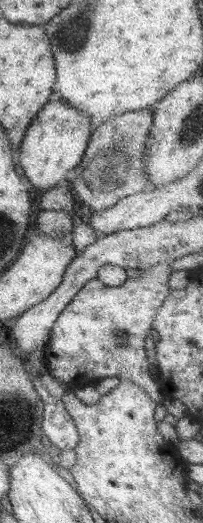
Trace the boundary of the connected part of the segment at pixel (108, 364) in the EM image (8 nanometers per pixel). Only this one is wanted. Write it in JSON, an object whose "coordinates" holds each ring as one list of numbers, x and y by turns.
{"coordinates":[[161,261,151,265,141,270,138,278,128,278,121,286,107,286,98,278,84,284,63,308,50,330,49,342,45,346,47,371,75,388,101,378,127,378,143,388,153,402,162,405,162,386,149,373,150,360,145,338,150,336,155,315,172,289,169,284,171,264,171,261]]}

